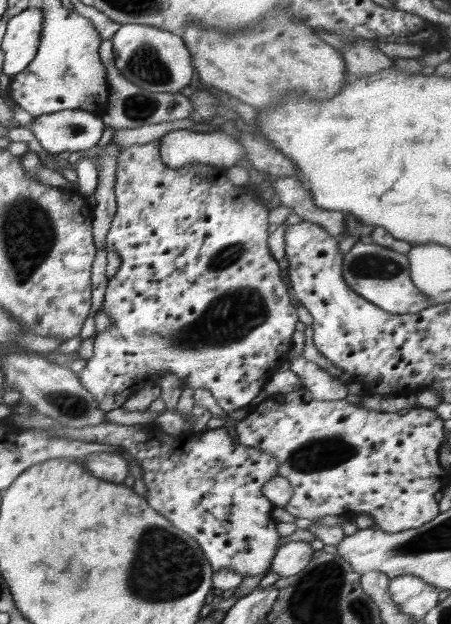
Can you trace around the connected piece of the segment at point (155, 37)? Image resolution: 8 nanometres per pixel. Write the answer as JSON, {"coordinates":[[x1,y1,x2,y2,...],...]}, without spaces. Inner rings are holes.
{"coordinates":[[130,23,121,25,111,40,116,69,122,73,124,78,145,91,153,93,174,93,182,91,190,83,190,80,192,80,192,74,194,74,192,57,180,34,175,35,173,32,159,29,155,25]]}

